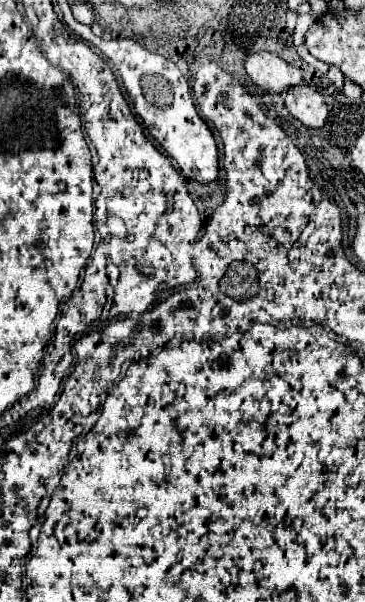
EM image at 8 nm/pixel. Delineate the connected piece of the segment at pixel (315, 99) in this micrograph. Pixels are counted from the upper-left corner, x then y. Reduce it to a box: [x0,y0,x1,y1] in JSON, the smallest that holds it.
[285,85,327,127]

